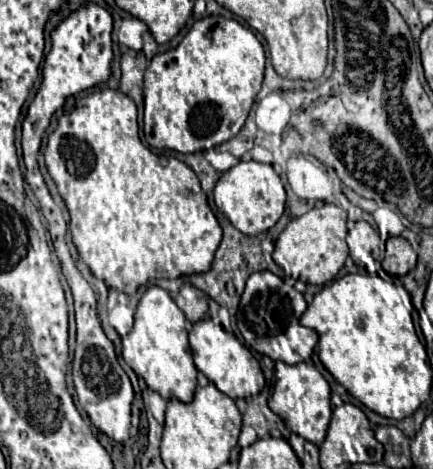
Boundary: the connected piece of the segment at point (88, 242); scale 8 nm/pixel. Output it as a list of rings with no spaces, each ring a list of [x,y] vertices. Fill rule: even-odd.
[[[96,90],[92,94],[88,94],[86,98],[82,98],[74,108],[66,110],[64,116],[60,116],[58,120],[58,128],[50,134],[48,138],[48,148],[46,148],[46,168],[52,176],[52,180],[58,186],[58,192],[62,196],[62,200],[68,206],[70,212],[70,234],[74,240],[74,246],[78,248],[80,258],[88,264],[88,268],[92,270],[92,274],[98,280],[104,280],[108,288],[114,288],[122,294],[136,294],[136,290],[146,284],[148,280],[154,278],[170,278],[176,280],[180,276],[190,276],[190,274],[202,274],[208,272],[212,268],[212,260],[214,260],[214,252],[220,246],[220,238],[222,238],[222,228],[212,212],[212,208],[208,206],[208,198],[204,194],[204,190],[200,188],[200,182],[194,174],[194,170],[190,166],[186,166],[184,162],[176,160],[174,156],[158,156],[152,150],[148,150],[138,136],[138,118],[136,118],[136,104],[122,94],[120,90]]]

